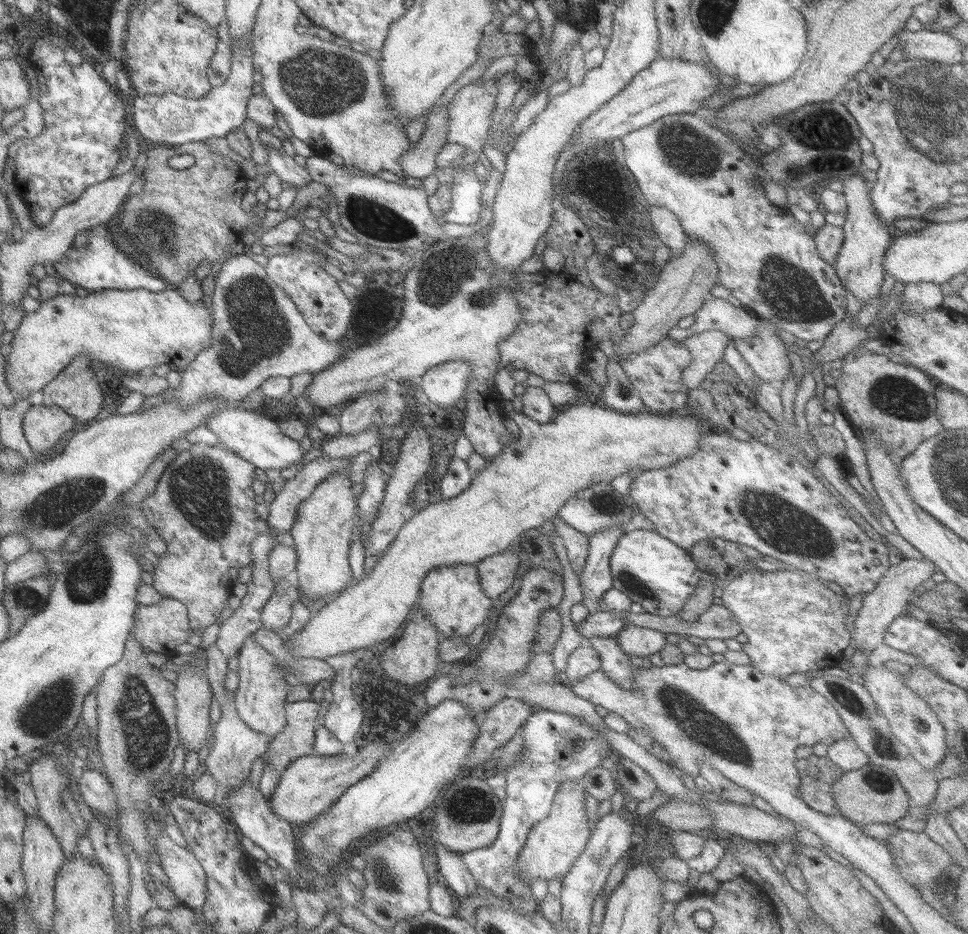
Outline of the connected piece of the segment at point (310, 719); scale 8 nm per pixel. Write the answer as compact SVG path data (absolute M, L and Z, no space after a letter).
M295 701L284 705L285 724L279 735L275 735L261 756L263 765L280 774L292 760L312 753L314 733L317 727L318 706L315 701Z

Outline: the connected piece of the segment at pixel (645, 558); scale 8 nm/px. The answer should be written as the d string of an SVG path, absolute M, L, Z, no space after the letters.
M627 529L617 540L609 557L612 587L640 604L647 614L675 615L693 592L702 572L695 566L685 549L675 546L655 531Z

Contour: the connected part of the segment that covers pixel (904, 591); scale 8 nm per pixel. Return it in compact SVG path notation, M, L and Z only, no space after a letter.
M903 558L899 563L889 565L883 577L873 587L873 590L863 595L862 607L859 608L857 615L855 615L852 635L855 639L855 652L863 651L867 654L875 646L880 645L887 625L905 610L907 602L913 596L913 590L918 590L922 582L930 579L933 572L936 571L936 566L927 559Z

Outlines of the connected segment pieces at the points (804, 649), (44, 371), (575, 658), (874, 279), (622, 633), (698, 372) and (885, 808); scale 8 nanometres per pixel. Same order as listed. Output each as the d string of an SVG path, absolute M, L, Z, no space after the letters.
M797 569L783 572L749 572L725 582L722 589L721 605L735 617L747 642L741 644L741 650L749 656L751 666L764 675L785 678L791 673L816 670L819 673L827 668L839 666L842 650L848 645L850 635L845 629L844 618L847 614L847 603L828 589L823 581L819 581Z
M165 288L159 292L151 292L142 289L136 290L101 290L93 293L89 293L89 296L85 298L79 298L76 295L56 295L53 298L45 300L43 303L39 304L39 308L33 313L25 313L23 318L21 318L20 324L17 329L13 331L13 338L7 348L4 349L5 363L4 363L4 377L6 378L7 386L13 394L15 401L25 400L29 398L31 394L37 392L37 390L42 389L47 382L52 378L55 378L64 368L79 355L84 355L88 360L93 362L101 362L105 364L112 371L120 371L125 373L140 373L143 368L151 368L154 366L159 366L159 364L167 364L170 370L176 370L180 373L187 364L189 364L203 349L211 347L211 321L213 321L212 314L209 314L205 310L205 306L202 302L199 304L189 304L185 302L177 290L171 288Z
M582 639L580 645L574 648L566 658L566 667L561 674L561 680L566 686L569 683L582 680L593 671L599 668L599 659L587 639Z
M860 173L850 176L843 182L843 191L846 202L846 217L840 226L843 232L843 241L835 256L835 275L845 292L859 301L861 307L869 300L879 297L879 290L883 281L883 254L889 246L892 237L887 233L887 229L882 226L876 217L871 203L869 202L869 184L863 181Z
M631 625L624 626L615 634L615 638L628 657L649 657L670 641L665 633Z
M711 330L686 337L682 344L691 360L683 369L680 379L691 390L699 387L699 382L721 360L729 338L721 332Z
M868 763L856 770L842 773L839 779L831 785L835 815L853 824L865 826L869 824L894 824L903 818L909 808L909 797L901 788L891 770L885 766L875 766Z

